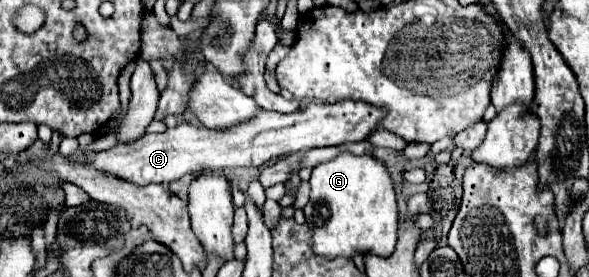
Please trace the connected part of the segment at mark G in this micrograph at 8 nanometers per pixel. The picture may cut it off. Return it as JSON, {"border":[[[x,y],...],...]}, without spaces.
{"border":[[[339,153],[335,159],[319,163],[311,173],[311,197],[305,205],[307,225],[313,229],[313,251],[327,259],[369,251],[389,257],[397,243],[397,201],[393,179],[383,161],[373,155]]]}

